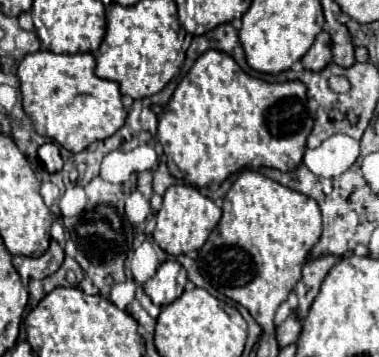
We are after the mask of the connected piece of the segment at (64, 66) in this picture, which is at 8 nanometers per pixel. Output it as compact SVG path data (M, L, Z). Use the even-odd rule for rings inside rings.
M52 51L28 53L18 65L22 105L34 129L72 153L114 135L126 121L120 87L116 81L96 77L94 67L96 59L92 53L56 55Z

